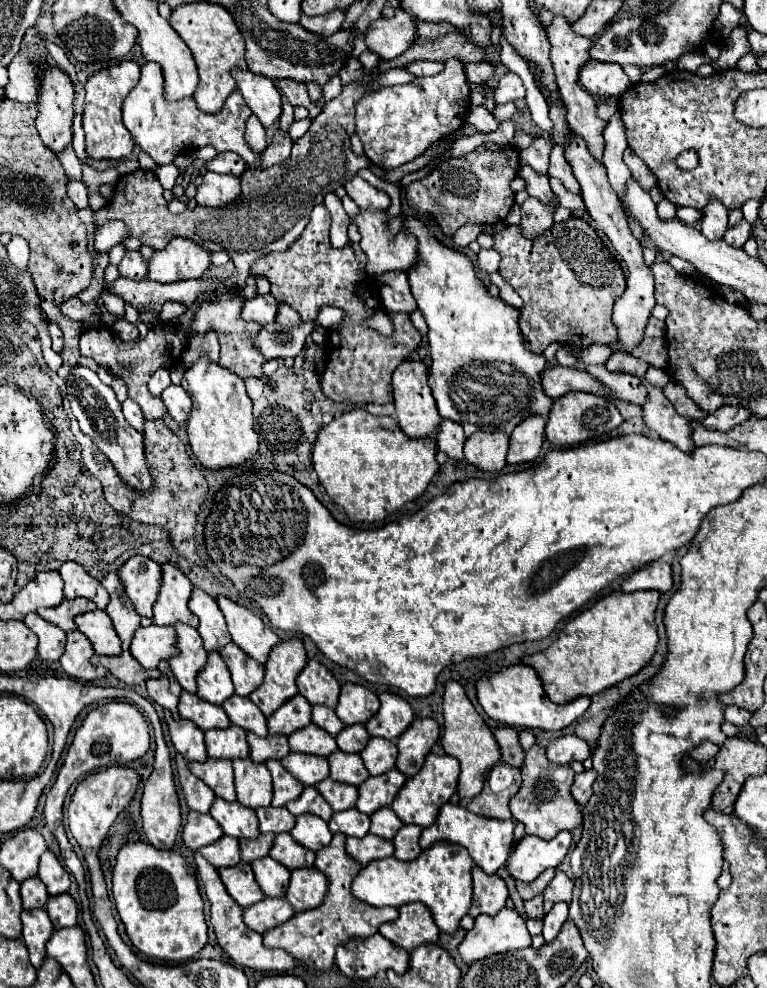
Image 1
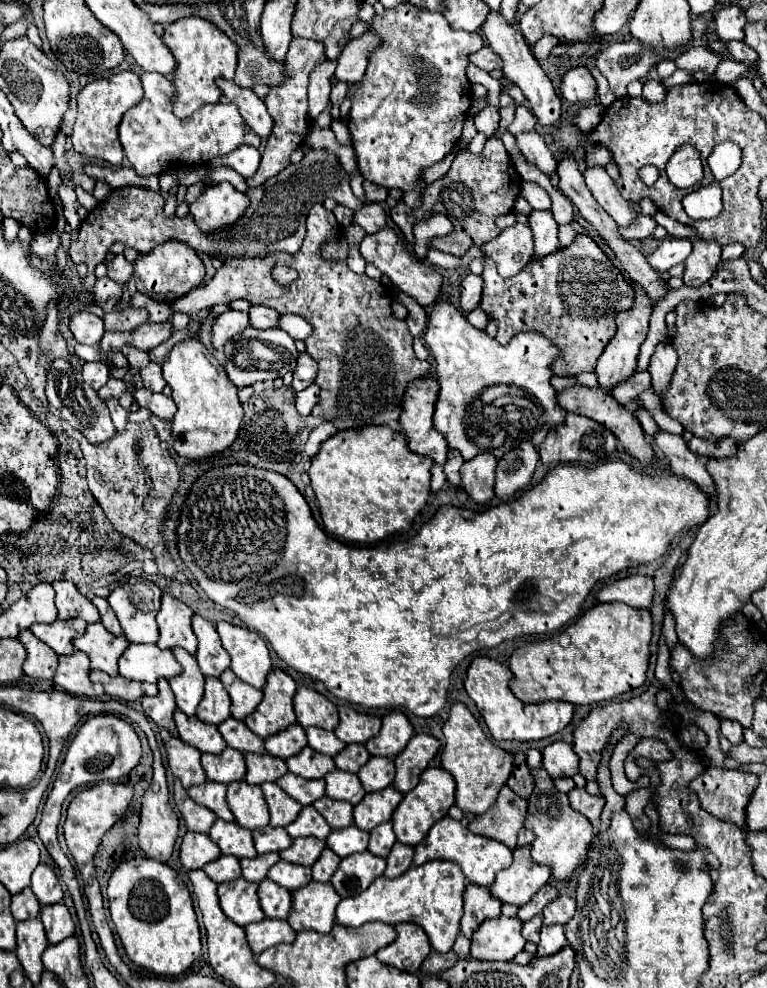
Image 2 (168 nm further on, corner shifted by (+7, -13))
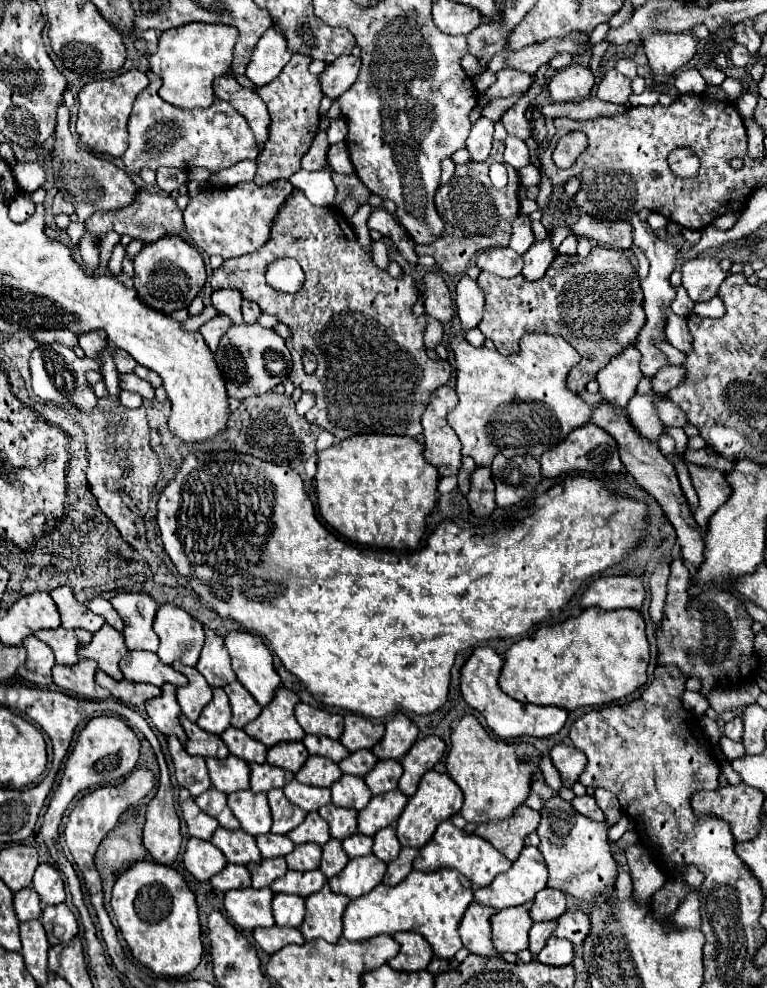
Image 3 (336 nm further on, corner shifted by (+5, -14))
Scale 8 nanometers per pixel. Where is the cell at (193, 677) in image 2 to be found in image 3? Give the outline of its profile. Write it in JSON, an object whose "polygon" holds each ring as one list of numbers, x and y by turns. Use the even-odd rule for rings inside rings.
{"polygon":[[174,662,172,668,182,672,188,678,186,686,176,688,176,696,178,696,178,704,180,704,182,712,184,712,184,716,190,718,192,722,196,722,200,712,202,712,202,708,212,698,212,688,204,682,204,676,196,668,186,666,182,662]]}

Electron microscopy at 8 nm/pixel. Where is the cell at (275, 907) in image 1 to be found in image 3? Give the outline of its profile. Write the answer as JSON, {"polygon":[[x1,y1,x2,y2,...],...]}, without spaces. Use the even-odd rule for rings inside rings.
{"polygon":[[282,926,256,928,254,940,266,954,274,954,280,948,284,948,286,944,304,944,306,942,298,928,282,928]]}

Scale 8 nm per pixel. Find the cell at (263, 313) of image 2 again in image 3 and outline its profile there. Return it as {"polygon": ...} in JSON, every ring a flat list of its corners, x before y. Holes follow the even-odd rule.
{"polygon":[[248,300,242,302,242,316,244,316,246,324,256,324,256,320,258,320,260,314,262,314,262,310,258,308,258,304,248,302]]}

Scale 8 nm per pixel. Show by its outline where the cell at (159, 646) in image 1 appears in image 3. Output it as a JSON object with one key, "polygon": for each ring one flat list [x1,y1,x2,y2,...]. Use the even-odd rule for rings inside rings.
{"polygon":[[128,652,120,662,120,670,130,682,144,682,154,686,162,686,166,682,174,686,184,686,188,682,184,674,160,662,154,652]]}

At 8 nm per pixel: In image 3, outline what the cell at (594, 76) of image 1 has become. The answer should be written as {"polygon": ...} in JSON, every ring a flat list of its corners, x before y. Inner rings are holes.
{"polygon":[[572,64,564,70,558,70,550,84,550,98,554,102,580,102,584,100,594,88,594,74,588,66]]}

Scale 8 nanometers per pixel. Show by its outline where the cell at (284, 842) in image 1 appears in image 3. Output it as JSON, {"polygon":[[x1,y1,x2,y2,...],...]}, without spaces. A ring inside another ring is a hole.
{"polygon":[[288,870,282,878,276,878,270,888,272,892,284,892,284,894,298,894,298,896,310,896,318,892,326,884,326,878,320,870,314,872,292,872]]}

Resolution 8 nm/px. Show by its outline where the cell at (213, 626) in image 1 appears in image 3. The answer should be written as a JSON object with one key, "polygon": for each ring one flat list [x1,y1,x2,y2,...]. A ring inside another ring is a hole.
{"polygon":[[204,626,204,632,206,642,196,668,198,672,204,674,210,686,226,686,234,682,234,672,230,668,230,656,224,646,224,638,218,636,214,630,210,630,208,626]]}

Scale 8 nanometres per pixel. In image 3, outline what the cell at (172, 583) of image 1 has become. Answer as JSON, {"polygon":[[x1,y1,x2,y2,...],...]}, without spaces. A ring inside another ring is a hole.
{"polygon":[[162,604,156,612,154,630,160,638,156,654,164,664,180,660,186,666,194,666,198,662,204,644,204,630,202,624,184,608]]}

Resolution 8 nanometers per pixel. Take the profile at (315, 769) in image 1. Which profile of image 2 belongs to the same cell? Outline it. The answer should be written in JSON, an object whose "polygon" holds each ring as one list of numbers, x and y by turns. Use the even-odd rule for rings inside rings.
{"polygon":[[286,773,276,783,300,805,312,805,316,799,326,795,324,779,302,779,302,777,296,777,294,773]]}

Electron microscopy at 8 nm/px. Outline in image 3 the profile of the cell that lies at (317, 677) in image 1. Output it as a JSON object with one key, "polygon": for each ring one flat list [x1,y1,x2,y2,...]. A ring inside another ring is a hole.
{"polygon":[[296,704,296,720,308,734,322,734,338,740,344,730,344,718,340,714,330,714,326,710,314,708,310,704]]}

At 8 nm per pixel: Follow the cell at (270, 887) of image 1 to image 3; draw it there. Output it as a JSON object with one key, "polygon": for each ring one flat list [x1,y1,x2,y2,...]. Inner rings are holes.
{"polygon":[[274,894,272,910,278,926,298,928,304,918,304,898,290,896,290,894]]}

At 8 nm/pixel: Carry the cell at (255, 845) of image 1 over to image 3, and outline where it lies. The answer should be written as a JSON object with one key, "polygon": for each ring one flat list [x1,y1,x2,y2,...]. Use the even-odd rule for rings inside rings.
{"polygon":[[270,858,270,860,262,860,258,864,248,864,246,866,250,876,252,876,252,886,254,888,264,888,270,886,276,878,286,874,286,860,284,858]]}

